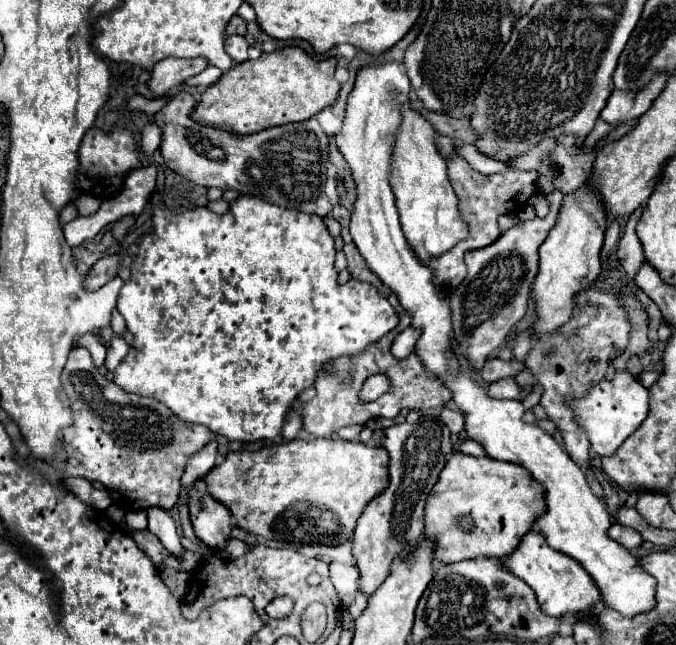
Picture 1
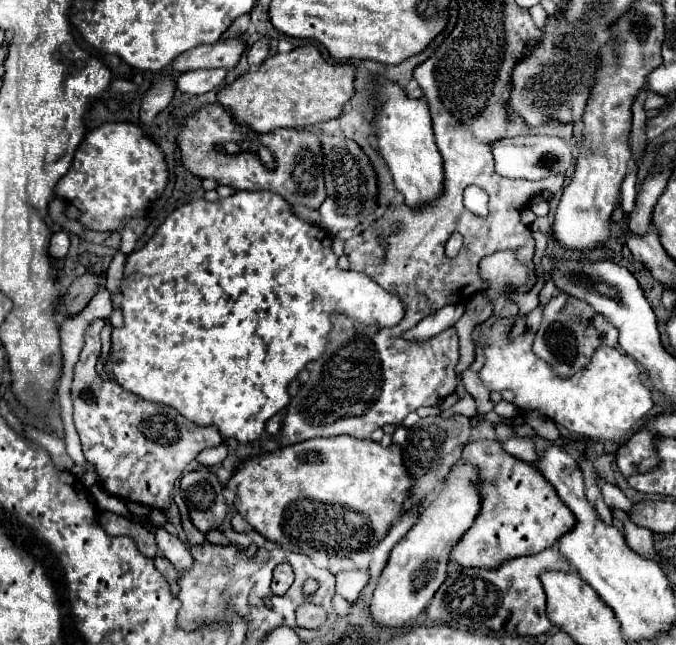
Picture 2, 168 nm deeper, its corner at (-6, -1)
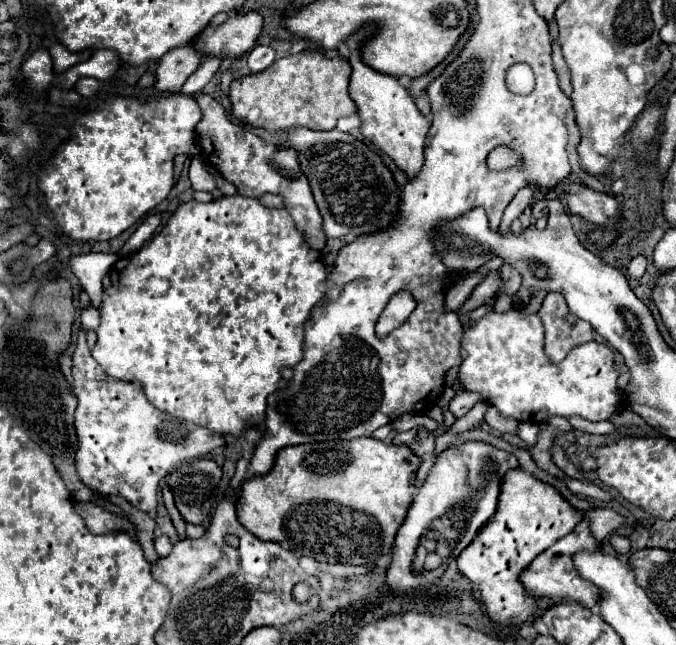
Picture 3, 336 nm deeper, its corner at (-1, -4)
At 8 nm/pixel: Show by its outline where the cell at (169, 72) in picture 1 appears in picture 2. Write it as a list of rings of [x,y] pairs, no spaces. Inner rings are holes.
[[[239,39],[219,41],[215,45],[201,45],[201,47],[181,53],[173,61],[171,67],[177,73],[187,73],[187,71],[195,71],[195,69],[215,69],[215,67],[233,69],[237,65],[243,49],[245,49],[245,43]]]

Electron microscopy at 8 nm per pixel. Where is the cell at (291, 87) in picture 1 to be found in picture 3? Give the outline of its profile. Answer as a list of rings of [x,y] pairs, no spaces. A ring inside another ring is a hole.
[[[302,50],[284,56],[260,74],[238,78],[230,86],[232,114],[242,124],[272,132],[308,126],[312,130],[334,130],[338,118],[356,112],[348,94],[350,64],[344,56],[326,56],[320,50]]]

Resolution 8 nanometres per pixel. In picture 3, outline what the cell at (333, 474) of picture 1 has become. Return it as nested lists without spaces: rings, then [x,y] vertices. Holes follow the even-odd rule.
[[[376,438],[286,446],[278,452],[274,468],[268,474],[252,476],[242,484],[236,504],[238,520],[260,540],[278,542],[280,546],[318,562],[372,566],[380,556],[390,554],[392,550],[394,536],[406,518],[416,490],[412,476],[418,468],[420,458],[408,446],[384,444]]]

